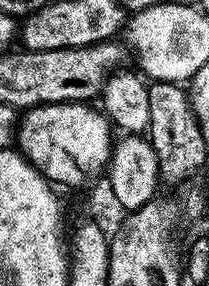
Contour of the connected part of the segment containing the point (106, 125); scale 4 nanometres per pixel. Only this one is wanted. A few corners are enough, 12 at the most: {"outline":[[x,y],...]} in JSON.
{"outline":[[86,102],[17,121],[17,151],[55,185],[107,171],[112,124]]}

